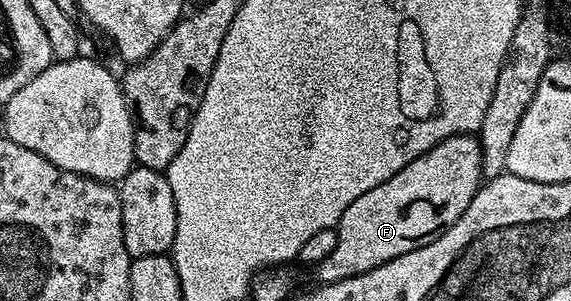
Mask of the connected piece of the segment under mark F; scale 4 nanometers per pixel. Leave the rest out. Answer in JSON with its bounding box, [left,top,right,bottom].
[316,133,483,285]

